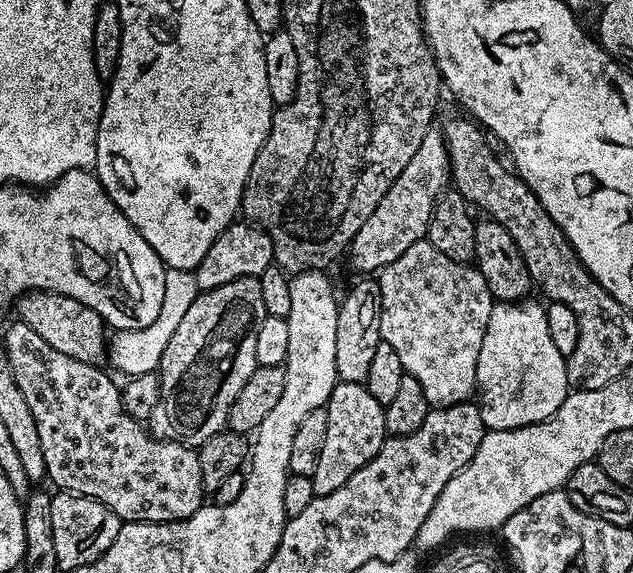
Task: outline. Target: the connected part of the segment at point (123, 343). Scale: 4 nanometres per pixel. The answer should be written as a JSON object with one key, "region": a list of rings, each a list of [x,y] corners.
{"region":[[[169,269],[166,273],[164,302],[156,322],[144,330],[135,332],[115,331],[108,344],[108,360],[111,360],[126,378],[148,375],[152,370],[157,369],[160,358],[168,346],[168,338],[172,338],[172,334],[176,334],[176,326],[180,326],[180,318],[184,318],[184,314],[188,314],[188,306],[192,306],[199,291],[193,271]]]}

